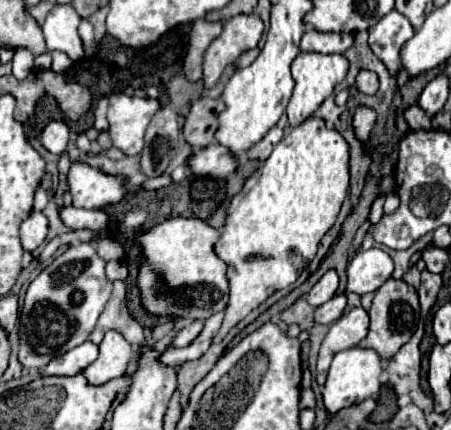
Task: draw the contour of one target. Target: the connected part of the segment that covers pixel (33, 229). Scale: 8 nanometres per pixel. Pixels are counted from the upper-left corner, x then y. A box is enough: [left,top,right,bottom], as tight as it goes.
[20,211,48,251]

